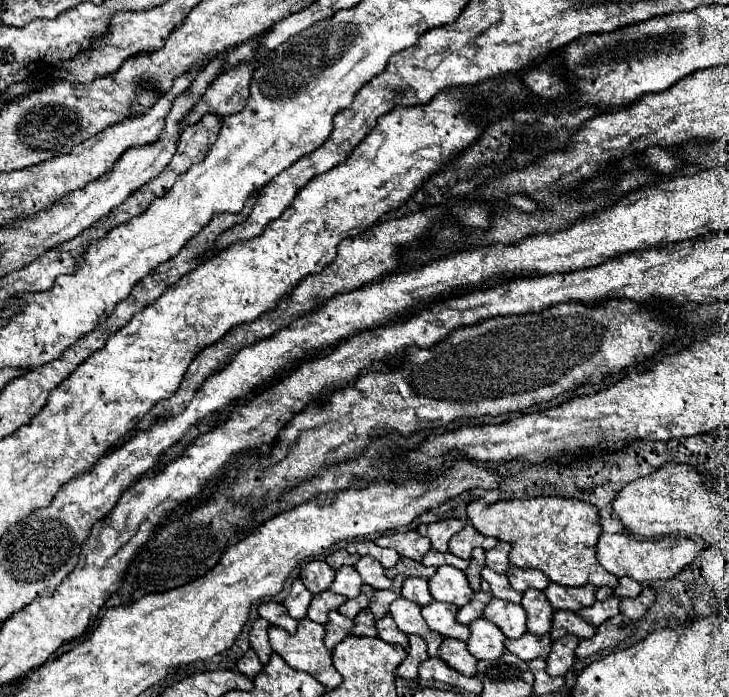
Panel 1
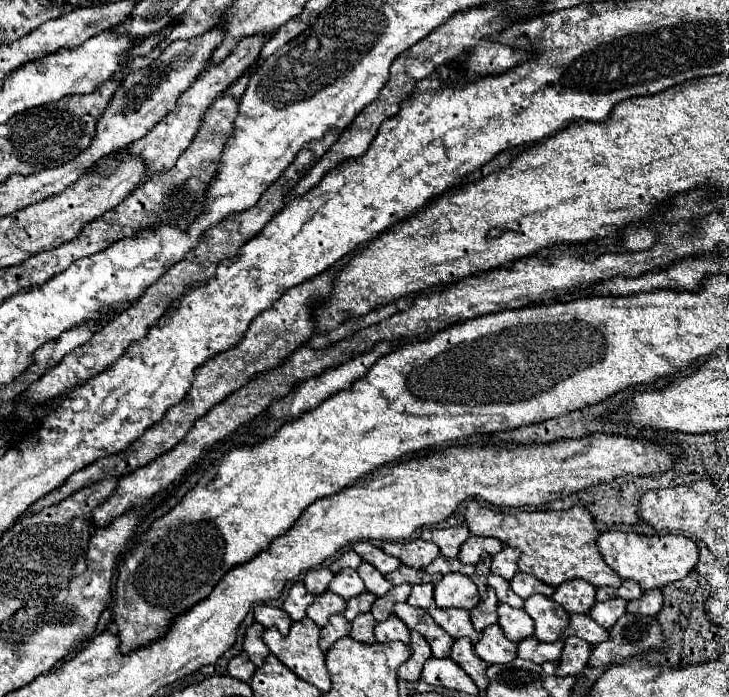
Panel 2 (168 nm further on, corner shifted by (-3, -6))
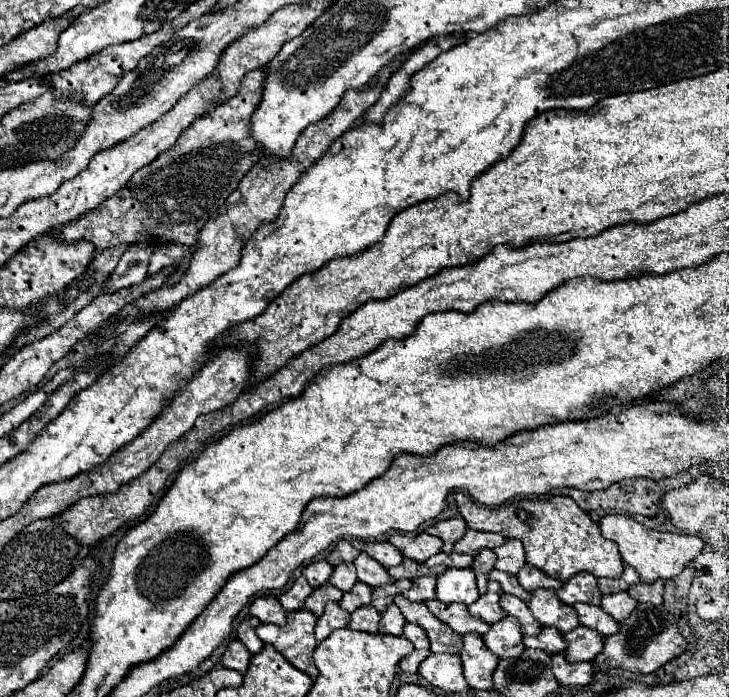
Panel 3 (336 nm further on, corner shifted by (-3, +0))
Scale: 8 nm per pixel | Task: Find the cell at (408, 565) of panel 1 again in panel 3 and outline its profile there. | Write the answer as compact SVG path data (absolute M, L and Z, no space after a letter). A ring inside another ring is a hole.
M403 559L401 565L395 565L395 567L389 567L387 569L389 575L393 579L417 579L417 577L423 577L423 575L437 575L435 569L429 569L427 565L423 563L417 563L417 561L411 561L411 559Z

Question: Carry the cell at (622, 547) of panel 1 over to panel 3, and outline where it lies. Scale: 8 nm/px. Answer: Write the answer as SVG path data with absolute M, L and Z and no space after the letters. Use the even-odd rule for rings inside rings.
M605 515L599 521L601 533L605 539L611 539L619 545L621 559L631 565L643 583L655 583L657 579L671 579L679 575L689 561L693 561L701 549L703 541L693 535L679 535L679 533L665 533L665 531L653 531L645 525L637 523L629 515Z

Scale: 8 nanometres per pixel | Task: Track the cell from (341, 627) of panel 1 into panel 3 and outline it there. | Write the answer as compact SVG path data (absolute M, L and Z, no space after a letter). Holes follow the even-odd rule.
M327 603L325 607L325 613L319 617L317 621L317 627L315 627L315 637L317 641L323 641L327 639L335 629L341 629L341 627L347 627L349 625L349 613L343 611L339 607L339 603Z

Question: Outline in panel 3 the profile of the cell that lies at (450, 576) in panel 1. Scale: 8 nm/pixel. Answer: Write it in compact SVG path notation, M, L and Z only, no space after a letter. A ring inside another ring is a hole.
M447 569L437 577L437 599L441 603L471 605L479 599L475 573L471 569Z

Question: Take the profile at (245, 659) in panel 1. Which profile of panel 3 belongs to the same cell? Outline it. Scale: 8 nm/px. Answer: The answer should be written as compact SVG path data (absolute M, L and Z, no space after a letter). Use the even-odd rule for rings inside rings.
M231 641L221 657L221 665L227 669L235 669L239 673L247 671L247 665L251 661L251 653L245 649L245 645L241 641Z

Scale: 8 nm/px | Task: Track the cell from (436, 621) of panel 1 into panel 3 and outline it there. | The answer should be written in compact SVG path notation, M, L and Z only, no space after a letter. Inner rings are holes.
M437 599L429 601L427 603L429 611L441 619L443 623L447 623L453 631L457 631L459 635L465 635L465 633L479 633L479 635L485 635L487 629L491 627L489 623L481 621L479 617L473 617L469 611L467 611L467 605L461 605L461 603L441 603Z

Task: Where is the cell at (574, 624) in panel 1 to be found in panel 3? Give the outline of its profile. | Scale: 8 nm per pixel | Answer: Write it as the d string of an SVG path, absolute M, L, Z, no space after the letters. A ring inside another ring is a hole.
M575 603L573 607L575 607L575 611L579 613L581 625L591 627L591 629L599 631L599 633L605 635L605 637L617 633L619 623L617 623L613 617L609 617L601 607L591 607L591 605L587 605L587 603Z

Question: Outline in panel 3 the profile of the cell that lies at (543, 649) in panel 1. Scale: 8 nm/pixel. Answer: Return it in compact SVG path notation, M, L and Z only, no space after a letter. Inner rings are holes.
M543 627L543 631L535 637L525 637L523 639L525 647L529 649L541 649L541 651L547 651L549 655L553 653L563 653L565 651L565 639L563 639L563 633L555 627Z

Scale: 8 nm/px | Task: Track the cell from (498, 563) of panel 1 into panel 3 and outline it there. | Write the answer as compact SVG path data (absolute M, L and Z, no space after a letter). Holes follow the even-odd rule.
M507 539L501 547L495 549L495 553L497 553L495 567L505 573L517 575L517 571L525 565L525 549L519 539Z

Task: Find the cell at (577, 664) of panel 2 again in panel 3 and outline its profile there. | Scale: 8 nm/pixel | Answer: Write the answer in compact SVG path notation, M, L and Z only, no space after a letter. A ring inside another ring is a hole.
M583 625L565 633L565 641L567 641L565 657L569 663L593 661L603 649L603 637L597 631Z

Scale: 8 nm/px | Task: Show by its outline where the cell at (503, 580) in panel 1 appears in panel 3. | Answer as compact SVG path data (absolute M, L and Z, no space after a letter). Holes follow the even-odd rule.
M493 569L493 571L489 573L489 579L499 581L499 583L501 583L501 589L503 589L505 593L511 593L511 595L519 597L519 599L523 599L525 603L531 599L531 593L529 593L529 591L525 591L525 589L519 585L519 581L517 581L517 577L515 577L515 575L509 575L509 573L505 573L505 571Z

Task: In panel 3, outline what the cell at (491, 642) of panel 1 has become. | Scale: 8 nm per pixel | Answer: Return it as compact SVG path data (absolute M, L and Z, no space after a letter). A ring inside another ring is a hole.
M511 615L493 623L483 635L483 641L497 657L519 657L525 649L519 621Z

